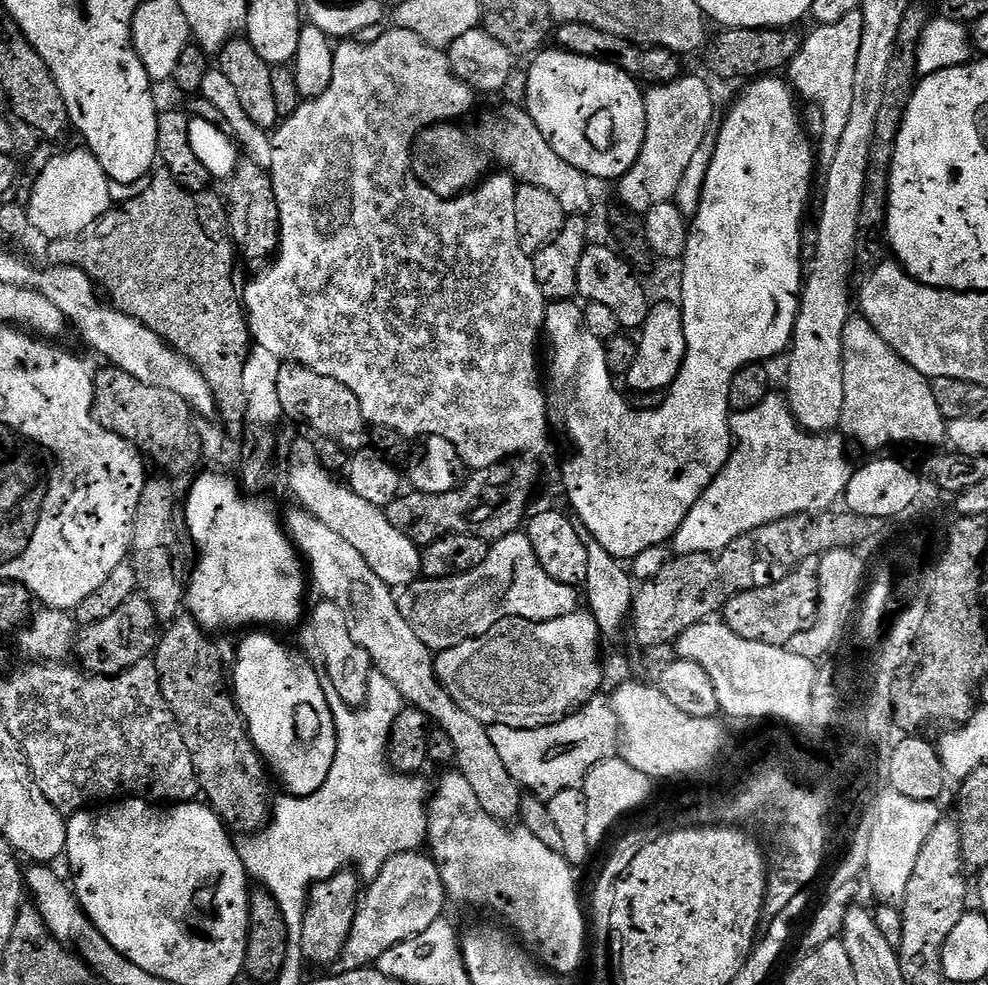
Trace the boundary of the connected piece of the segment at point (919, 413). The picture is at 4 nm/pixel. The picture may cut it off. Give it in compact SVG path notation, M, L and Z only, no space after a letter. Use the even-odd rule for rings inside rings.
M859 314L849 315L842 330L842 394L840 428L849 441L857 440L864 448L945 443L946 421L934 402L932 381L914 370Z

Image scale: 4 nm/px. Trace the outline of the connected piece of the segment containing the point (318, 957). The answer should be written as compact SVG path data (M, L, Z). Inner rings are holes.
M341 870L338 874L311 885L304 909L304 923L300 925L298 933L300 952L310 963L335 965L339 961L350 930L354 926L356 910L361 899L362 880L352 870Z

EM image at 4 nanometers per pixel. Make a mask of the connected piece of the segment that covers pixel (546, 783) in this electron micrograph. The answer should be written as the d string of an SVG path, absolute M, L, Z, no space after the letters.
M597 694L571 716L538 728L514 728L492 724L490 740L498 746L506 770L525 791L547 803L562 790L580 788L595 764L617 751L617 724L611 703Z

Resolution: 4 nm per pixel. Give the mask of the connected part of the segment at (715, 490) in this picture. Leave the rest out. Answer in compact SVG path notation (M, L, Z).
M769 394L764 401L759 402L758 406L754 406L753 409L746 410L745 412L732 412L730 423L732 425L734 447L732 453L728 455L728 461L723 470L710 482L710 486L707 490L700 495L698 502L694 502L694 506L688 511L686 518L682 522L682 526L678 526L675 536L673 536L670 541L671 547L676 547L675 551L681 556L685 556L686 554L698 554L699 552L719 554L723 548L730 546L730 542L734 542L738 538L745 536L748 532L758 530L770 522L781 520L784 516L819 514L829 511L829 509L835 505L832 503L834 503L835 500L839 501L841 497L843 497L844 491L848 488L848 483L850 482L854 468L853 465L848 465L848 456L846 455L845 449L842 448L838 452L834 452L833 448L828 447L826 438L823 434L805 432L804 429L801 428L800 423L796 421L796 416L792 413L792 407L788 405L787 399L785 399L783 395L775 396L775 394Z

